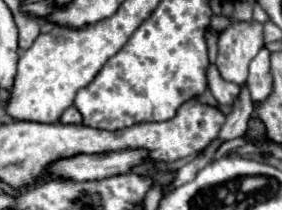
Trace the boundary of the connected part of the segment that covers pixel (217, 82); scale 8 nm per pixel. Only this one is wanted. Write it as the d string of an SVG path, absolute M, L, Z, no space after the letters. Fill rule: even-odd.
M208 65L206 69L206 79L208 79L208 89L212 91L212 95L216 97L216 101L220 105L232 105L234 99L238 97L240 93L240 87L230 83L230 81L224 81L216 69L216 65Z

